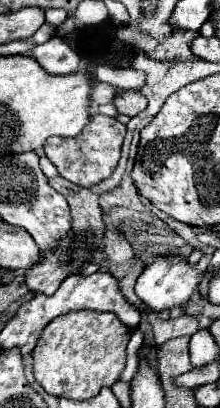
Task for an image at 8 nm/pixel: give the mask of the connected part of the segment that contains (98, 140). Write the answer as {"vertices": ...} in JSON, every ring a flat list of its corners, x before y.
{"vertices":[[90,115,90,121,86,123,86,127,82,129,80,135,76,137,50,137,50,141,46,141,44,147,44,155,54,163,54,167,58,169,58,173,80,185,80,187,92,187,98,181,110,177,110,173,114,171,114,167,118,165,120,159,120,147,126,135,126,125,116,121,114,117,106,117,106,115]]}

